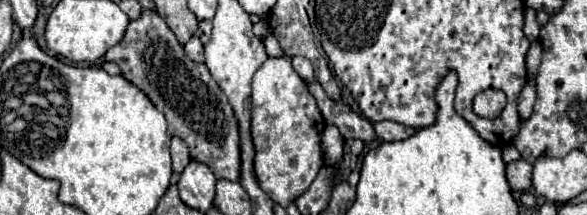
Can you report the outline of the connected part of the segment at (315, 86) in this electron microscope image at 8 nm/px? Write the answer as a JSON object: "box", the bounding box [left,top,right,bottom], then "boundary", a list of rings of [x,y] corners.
{"box":[308,81,376,141],"boundary":[[[312,81],[308,85],[308,89],[316,97],[324,121],[328,125],[336,125],[340,129],[340,133],[342,133],[344,139],[352,139],[352,137],[360,139],[360,141],[374,141],[376,139],[372,123],[366,117],[354,113],[348,105],[336,103],[336,101],[328,99],[326,93],[324,93],[324,89],[322,89],[322,85],[318,81]]]}

